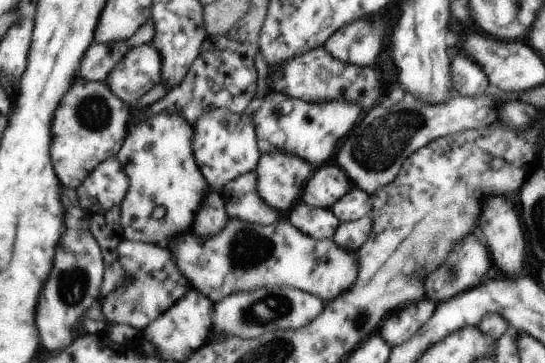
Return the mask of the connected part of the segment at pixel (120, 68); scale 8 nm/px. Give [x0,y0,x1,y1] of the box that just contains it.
[108,44,162,106]

